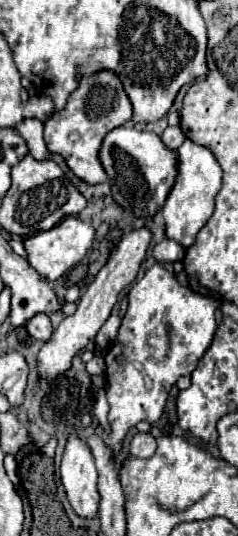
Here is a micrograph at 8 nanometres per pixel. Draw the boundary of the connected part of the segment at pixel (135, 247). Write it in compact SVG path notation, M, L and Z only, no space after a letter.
M136 229L136 231L132 231L132 233L128 233L126 237L120 239L120 243L114 247L114 253L108 257L104 267L98 271L98 275L90 283L88 291L80 297L78 311L74 315L66 317L60 323L60 327L54 331L50 341L46 341L46 345L40 349L38 371L40 371L42 379L52 379L54 375L58 375L58 371L66 371L66 367L70 367L70 363L72 363L72 357L76 353L80 353L82 349L86 349L90 339L96 337L98 329L110 317L110 311L112 311L114 303L118 301L118 295L122 293L122 289L136 279L140 263L142 263L144 255L148 251L148 245L150 245L150 237L152 235L150 235L148 229Z

